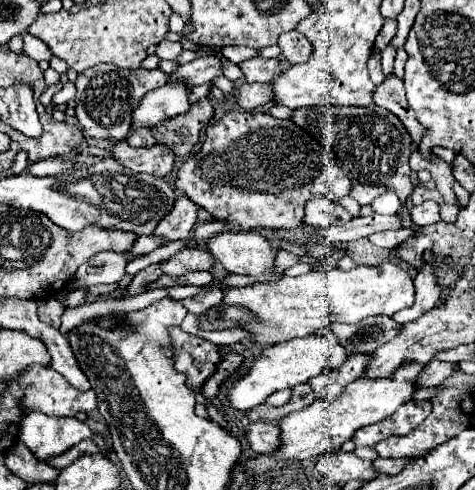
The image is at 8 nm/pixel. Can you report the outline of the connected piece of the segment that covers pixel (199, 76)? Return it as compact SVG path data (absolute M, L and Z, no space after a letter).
M201 56L193 62L187 62L179 66L175 74L171 74L171 80L187 80L189 86L199 86L205 82L213 82L223 74L223 56Z

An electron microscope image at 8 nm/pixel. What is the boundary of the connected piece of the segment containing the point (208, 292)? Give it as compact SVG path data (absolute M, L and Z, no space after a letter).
M211 286L211 288L203 288L197 296L193 298L186 298L181 300L181 303L188 312L199 315L208 311L213 306L218 306L223 300L223 290L217 288L217 286Z

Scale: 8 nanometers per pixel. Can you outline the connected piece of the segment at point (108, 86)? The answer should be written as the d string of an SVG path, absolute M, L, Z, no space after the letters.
M99 64L93 68L87 68L79 72L75 86L77 86L77 96L75 96L75 116L79 120L79 126L91 136L99 140L123 140L125 134L131 128L131 114L139 106L141 98L145 92L159 88L167 82L167 74L163 70L123 70L115 68L111 64Z

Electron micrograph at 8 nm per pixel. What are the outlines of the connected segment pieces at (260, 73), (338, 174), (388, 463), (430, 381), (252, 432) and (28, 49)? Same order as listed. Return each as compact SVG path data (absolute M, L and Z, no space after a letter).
M251 58L251 60L245 60L239 64L243 74L245 74L245 80L249 84L253 82L271 82L275 76L279 76L283 70L281 70L281 60L279 58Z
M233 110L207 128L205 144L179 168L175 186L195 204L209 210L215 220L227 220L233 232L249 232L253 228L293 230L303 224L303 208L307 200L313 200L313 196L331 196L331 200L339 200L349 196L353 182L345 176L337 162L333 162L319 141L295 122L273 118L267 112Z
M377 458L375 462L373 462L373 466L377 468L377 472L379 474L397 474L397 472L401 472L409 462L413 462L413 460L391 460L391 458Z
M431 360L425 370L419 374L417 384L419 386L439 386L443 384L443 380L451 374L455 374L455 370L459 368L459 364L453 362L441 362L441 360Z
M255 422L249 426L247 440L251 442L251 448L259 454L269 454L279 448L281 444L281 430L275 424Z
M25 34L25 36L23 36L23 42L25 42L25 46L23 46L25 54L27 54L27 56L31 56L33 60L37 60L37 62L47 60L47 62L49 62L49 60L53 58L53 54L51 54L49 46L47 46L43 40L39 40L39 38L31 36L31 34Z

